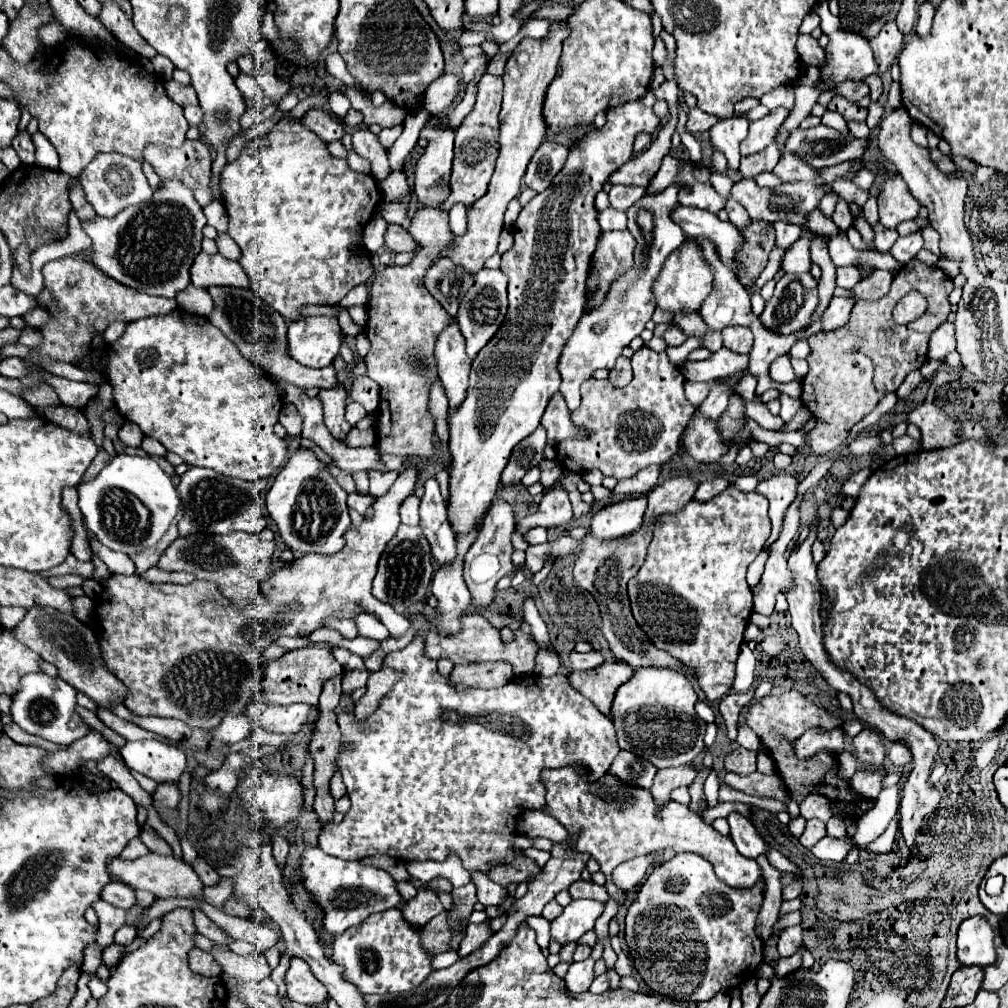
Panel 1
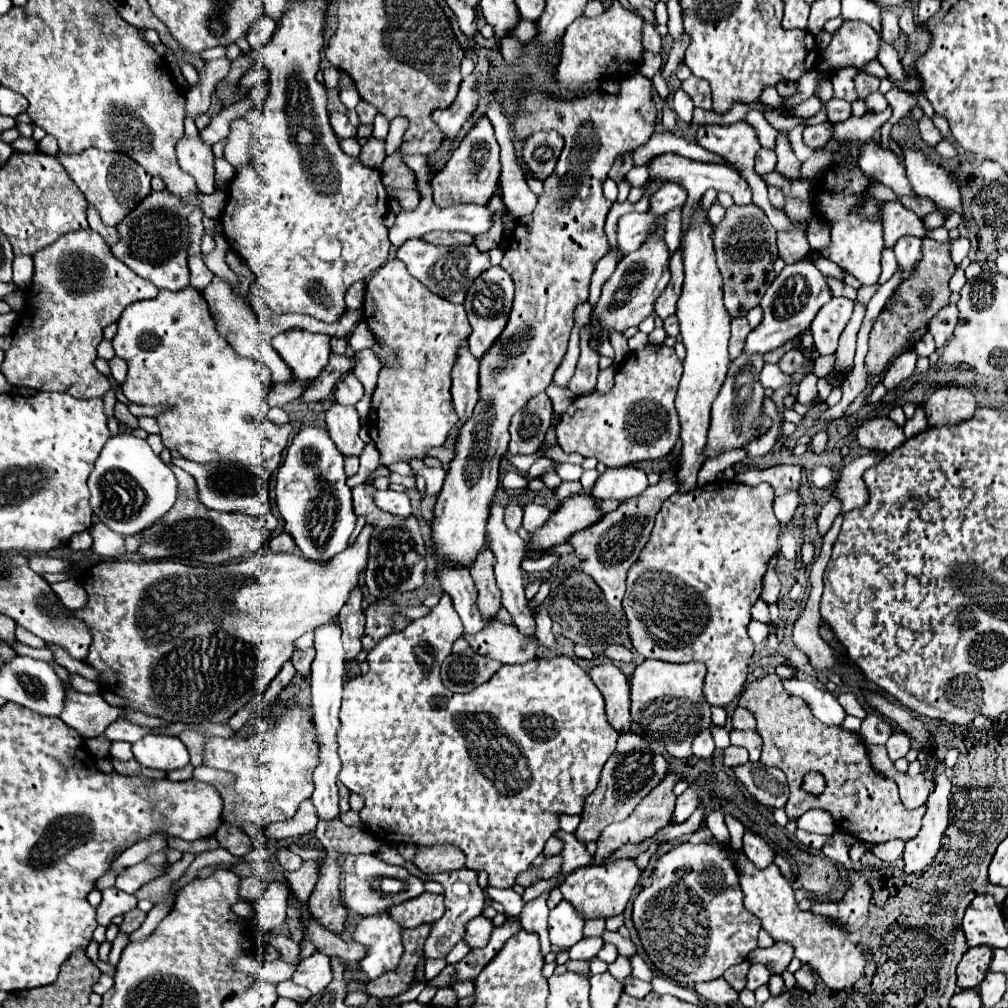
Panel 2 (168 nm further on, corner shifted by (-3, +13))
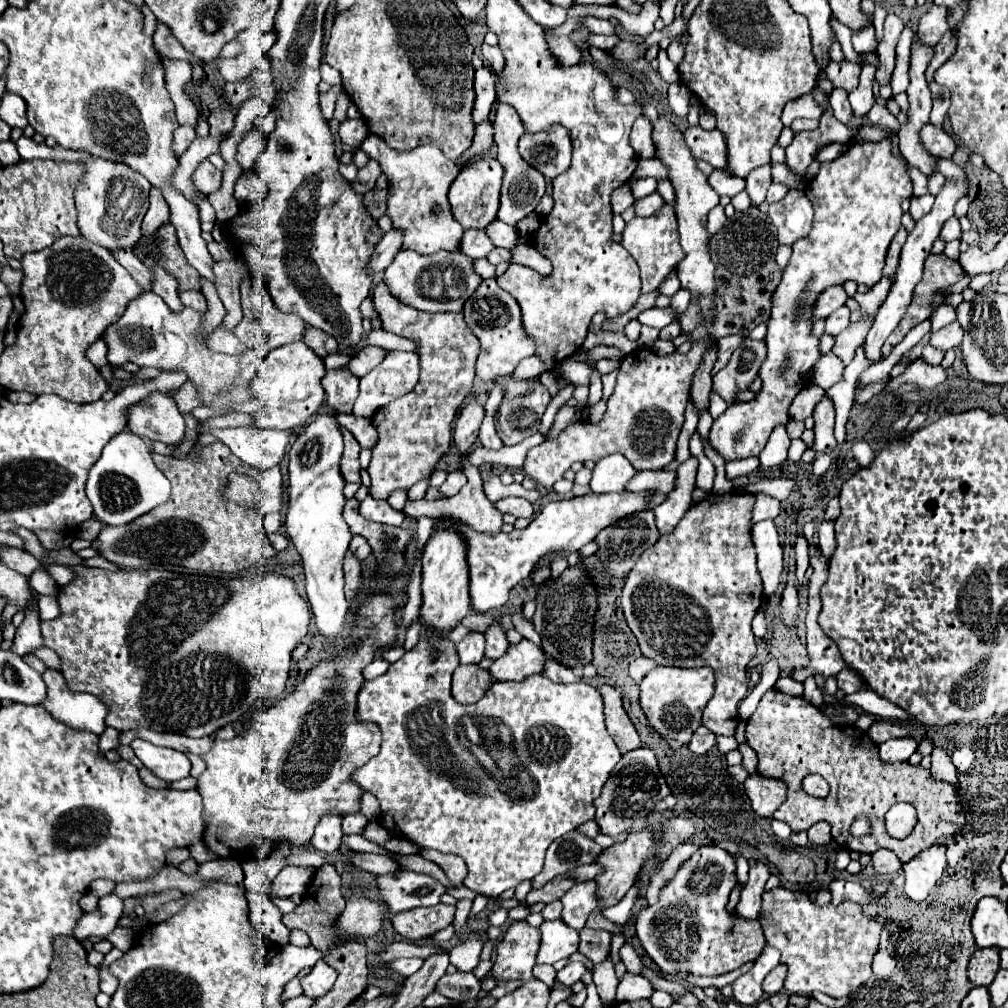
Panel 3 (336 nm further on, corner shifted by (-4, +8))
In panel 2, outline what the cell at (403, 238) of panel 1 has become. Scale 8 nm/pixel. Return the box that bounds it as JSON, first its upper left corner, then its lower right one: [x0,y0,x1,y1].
[425,231,473,245]

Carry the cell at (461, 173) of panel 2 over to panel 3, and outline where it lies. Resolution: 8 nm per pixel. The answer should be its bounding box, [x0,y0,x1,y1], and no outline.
[448,156,502,228]

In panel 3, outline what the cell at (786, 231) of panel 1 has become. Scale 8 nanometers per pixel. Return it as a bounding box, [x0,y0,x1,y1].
[766,184,788,204]

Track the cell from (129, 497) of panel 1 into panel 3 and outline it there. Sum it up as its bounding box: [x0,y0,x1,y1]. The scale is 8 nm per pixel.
[86,432,170,526]

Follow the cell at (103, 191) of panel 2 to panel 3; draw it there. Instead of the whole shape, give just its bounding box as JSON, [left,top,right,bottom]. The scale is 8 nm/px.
[74,156,150,248]

